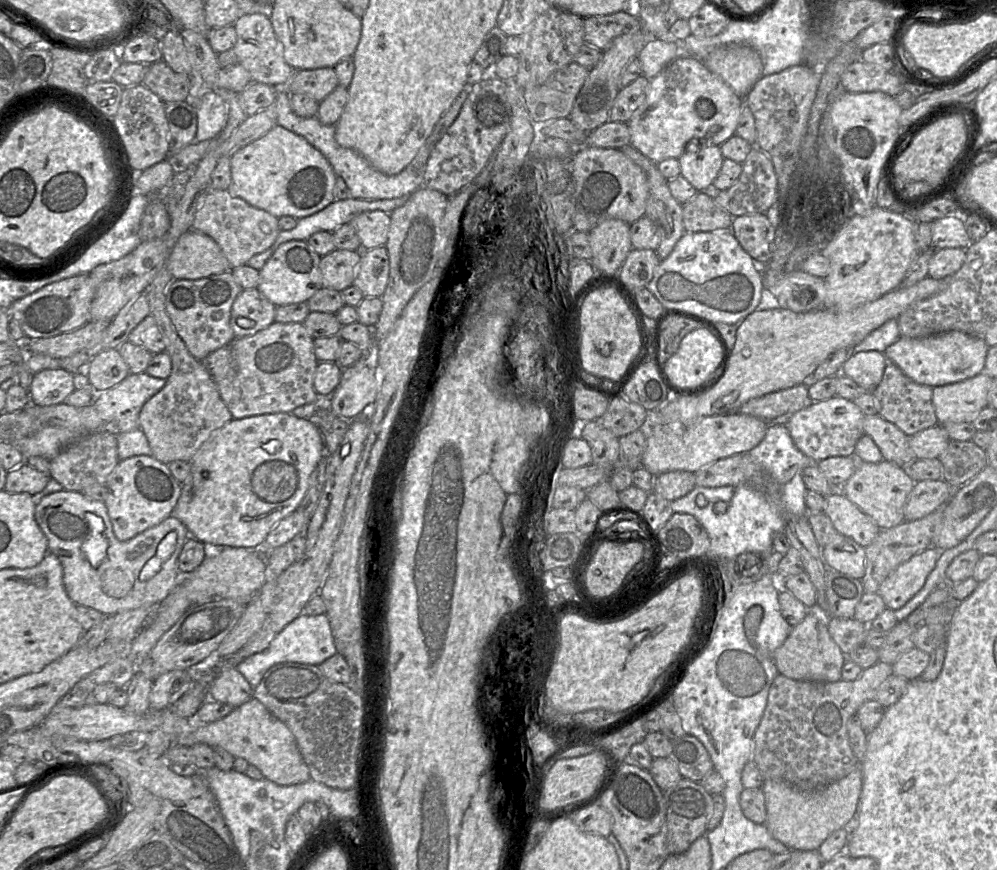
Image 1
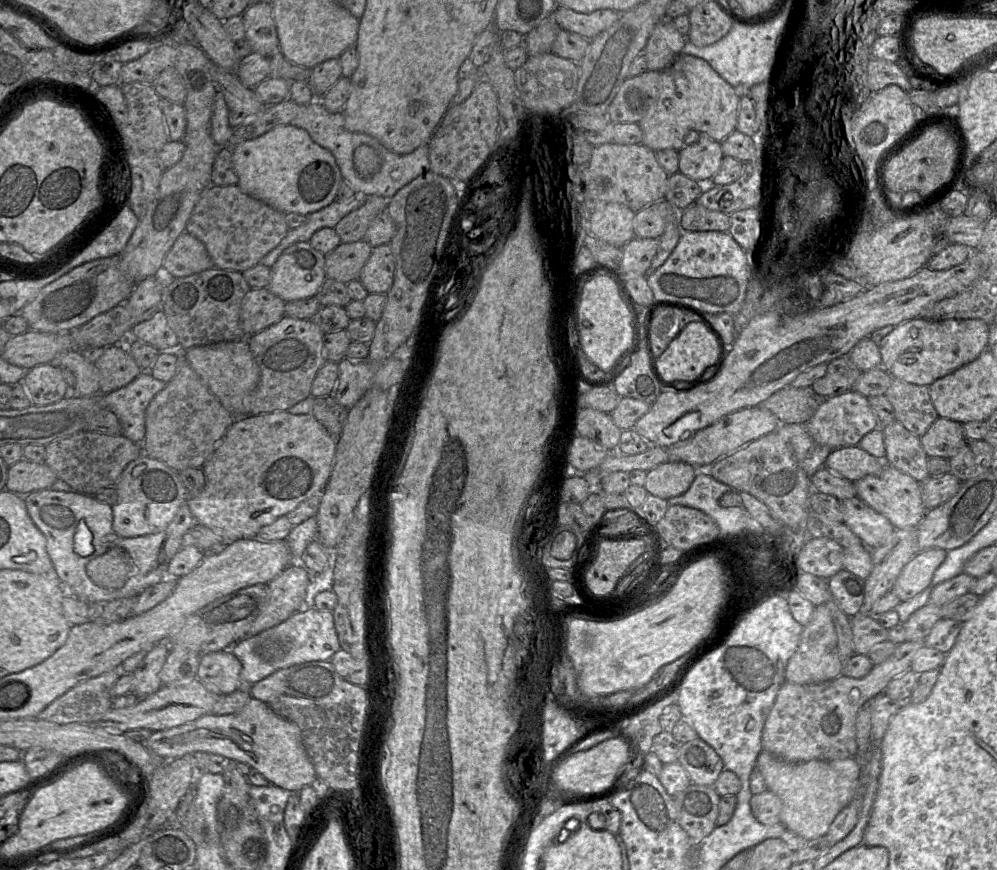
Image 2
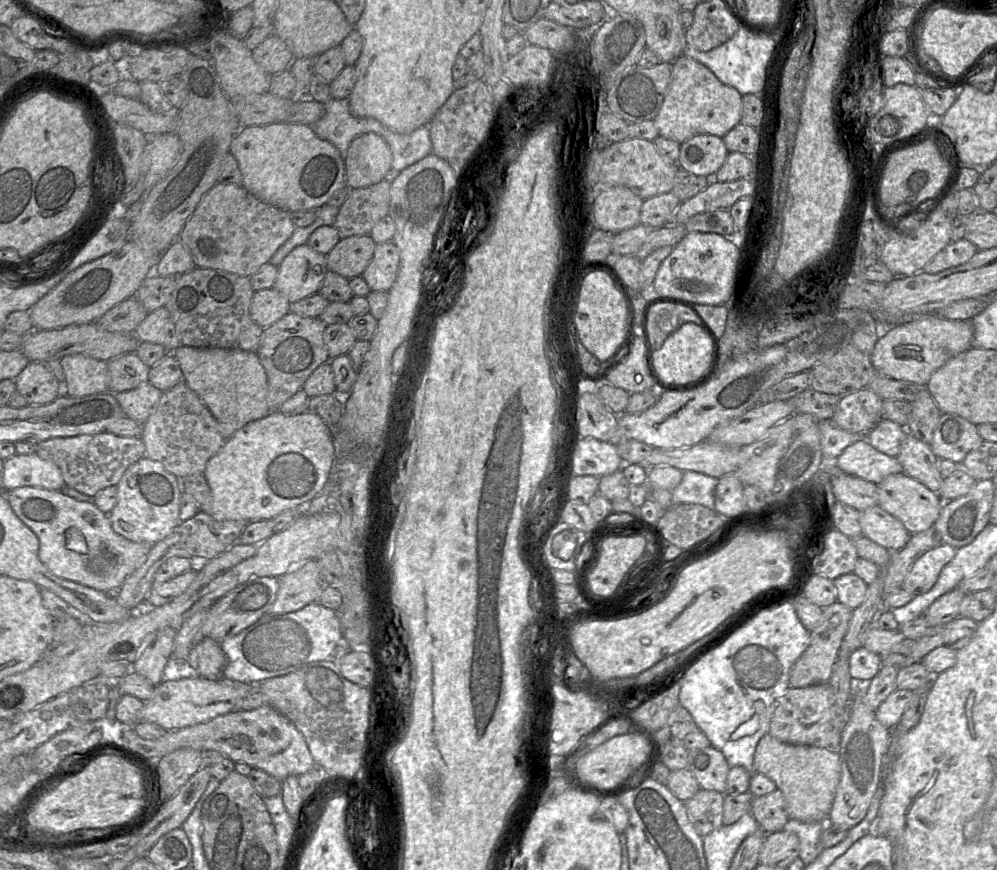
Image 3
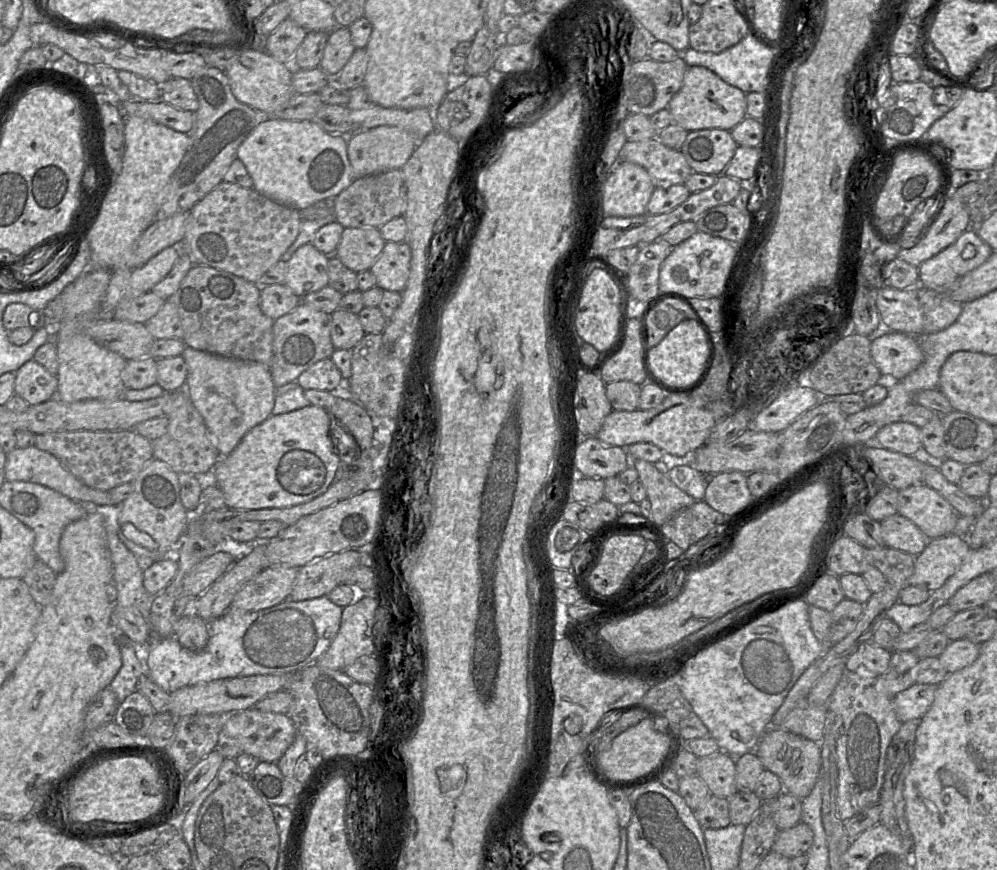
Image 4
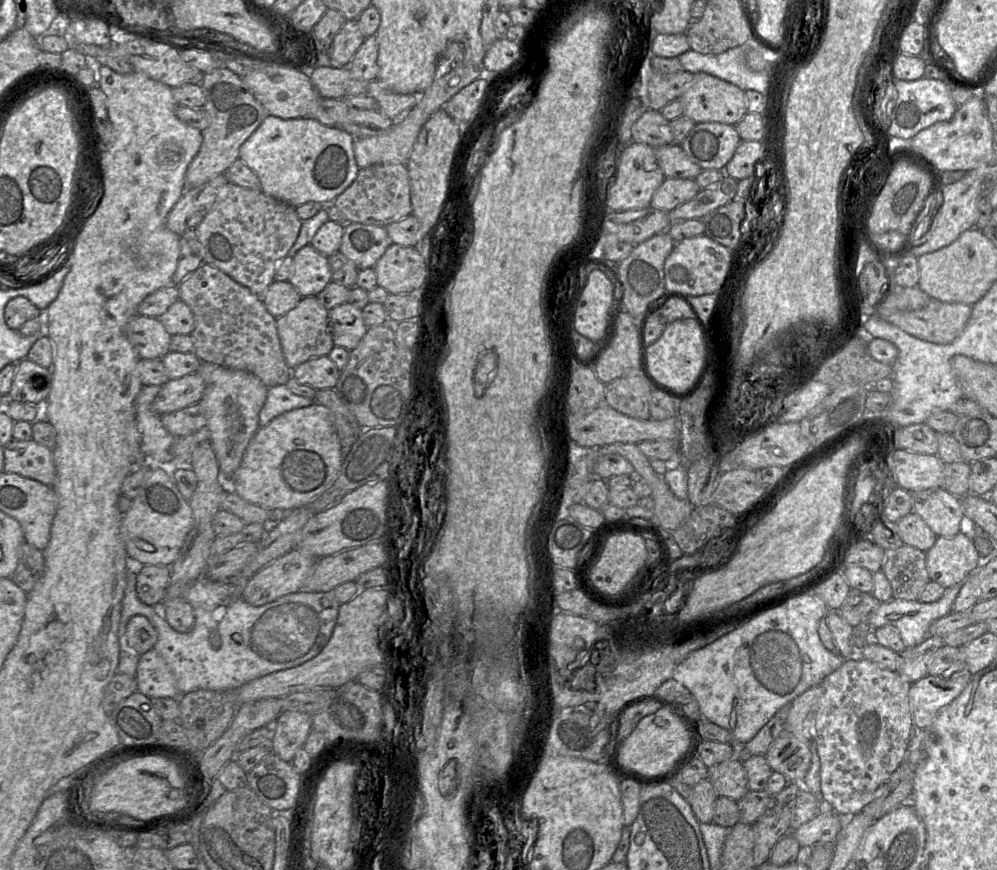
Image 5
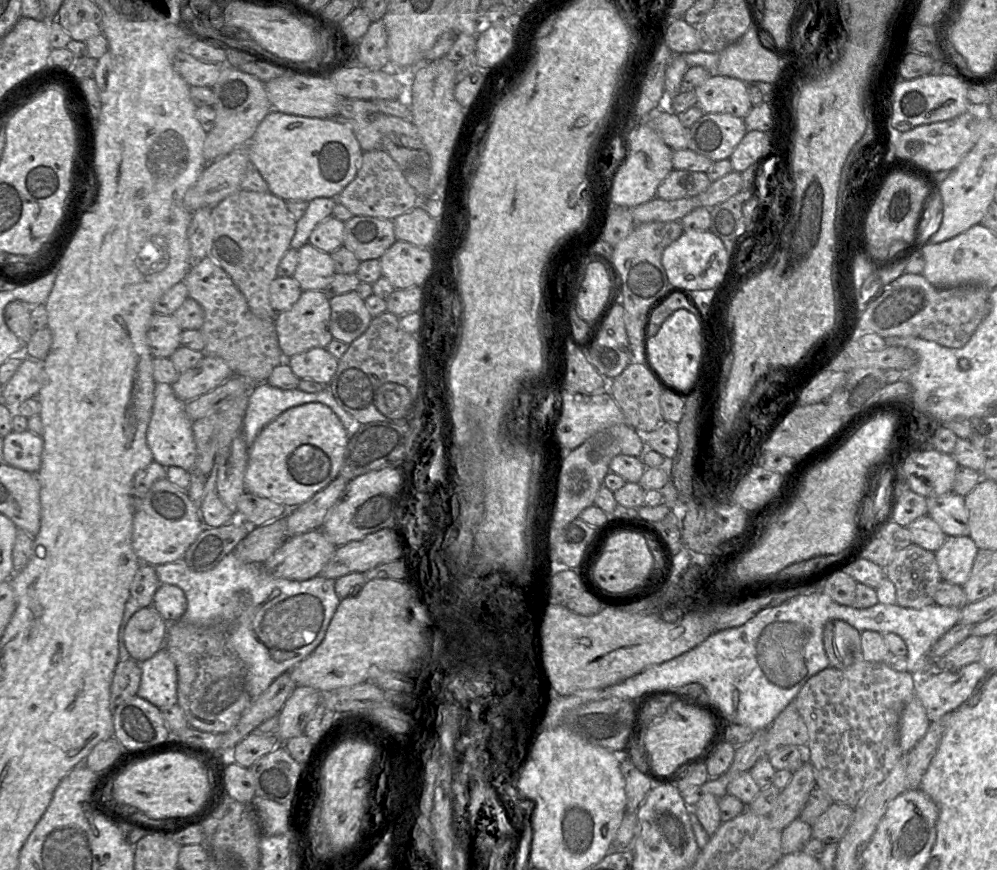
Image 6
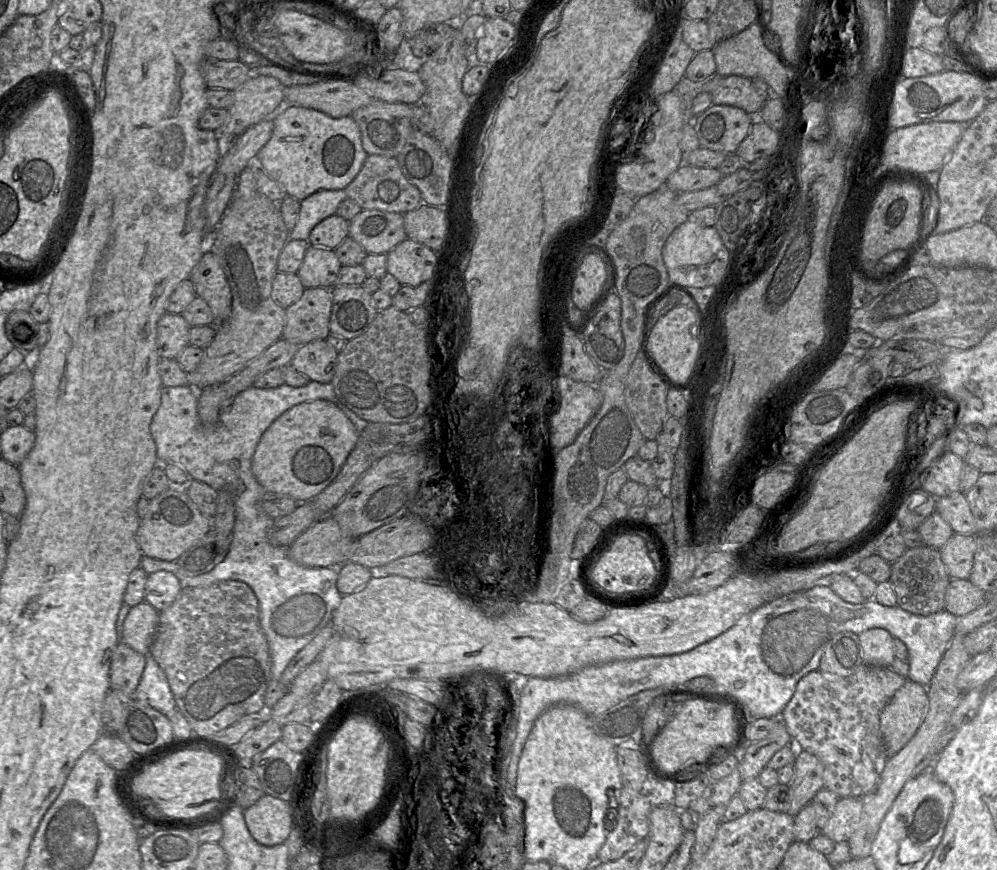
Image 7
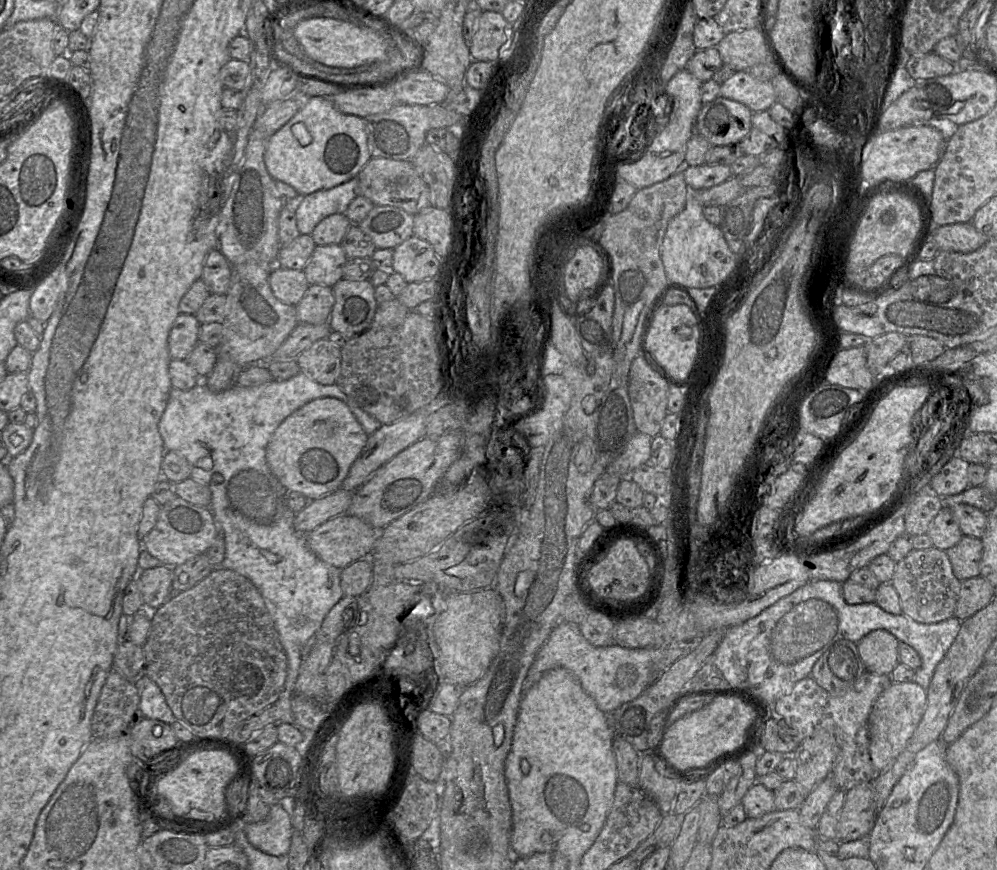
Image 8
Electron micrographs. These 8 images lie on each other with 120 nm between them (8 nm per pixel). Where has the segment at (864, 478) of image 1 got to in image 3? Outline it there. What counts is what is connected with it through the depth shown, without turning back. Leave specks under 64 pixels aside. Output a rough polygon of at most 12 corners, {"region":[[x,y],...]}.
{"region":[[904,472],[878,485],[878,505],[916,534],[943,502]]}

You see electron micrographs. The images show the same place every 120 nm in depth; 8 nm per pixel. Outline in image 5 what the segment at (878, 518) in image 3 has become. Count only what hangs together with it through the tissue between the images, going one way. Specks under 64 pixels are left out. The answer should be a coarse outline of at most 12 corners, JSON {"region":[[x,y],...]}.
{"region":[[916,513],[896,522],[904,544],[927,552],[938,536]]}

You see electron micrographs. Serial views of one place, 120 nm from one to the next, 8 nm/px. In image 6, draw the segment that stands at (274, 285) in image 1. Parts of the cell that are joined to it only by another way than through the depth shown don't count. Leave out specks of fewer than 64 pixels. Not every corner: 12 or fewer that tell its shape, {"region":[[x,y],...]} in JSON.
{"region":[[307,243],[293,278],[322,291],[335,275],[331,255]]}

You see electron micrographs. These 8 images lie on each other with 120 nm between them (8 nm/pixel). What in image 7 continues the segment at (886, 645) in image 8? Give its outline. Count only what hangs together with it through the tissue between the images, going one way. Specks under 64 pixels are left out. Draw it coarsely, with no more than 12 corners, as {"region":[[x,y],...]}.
{"region":[[883,628],[858,635],[865,664],[890,667],[894,637]]}

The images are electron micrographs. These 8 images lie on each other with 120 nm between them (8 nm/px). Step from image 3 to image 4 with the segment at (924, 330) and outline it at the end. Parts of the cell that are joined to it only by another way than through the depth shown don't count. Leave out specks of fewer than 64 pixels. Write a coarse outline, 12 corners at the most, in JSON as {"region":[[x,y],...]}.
{"region":[[889,332],[870,354],[886,380],[901,380],[923,362],[915,336]]}

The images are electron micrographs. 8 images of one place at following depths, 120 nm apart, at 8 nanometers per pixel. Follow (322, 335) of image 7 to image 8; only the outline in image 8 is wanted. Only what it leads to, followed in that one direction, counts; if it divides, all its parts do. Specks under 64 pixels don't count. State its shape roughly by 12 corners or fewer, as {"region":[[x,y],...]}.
{"region":[[309,285],[295,305],[298,323],[328,323],[332,288]]}

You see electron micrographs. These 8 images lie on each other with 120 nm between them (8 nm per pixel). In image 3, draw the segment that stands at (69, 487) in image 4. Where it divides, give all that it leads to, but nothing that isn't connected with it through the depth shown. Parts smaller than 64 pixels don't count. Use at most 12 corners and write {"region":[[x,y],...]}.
{"region":[[38,454],[4,460],[3,491],[61,491],[59,467]]}

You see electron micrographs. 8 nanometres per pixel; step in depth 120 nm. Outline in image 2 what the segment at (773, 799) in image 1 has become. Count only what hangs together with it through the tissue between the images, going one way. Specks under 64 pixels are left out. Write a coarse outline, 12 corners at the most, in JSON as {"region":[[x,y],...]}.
{"region":[[855,757],[756,768],[782,801],[779,824],[825,836],[859,793]]}

